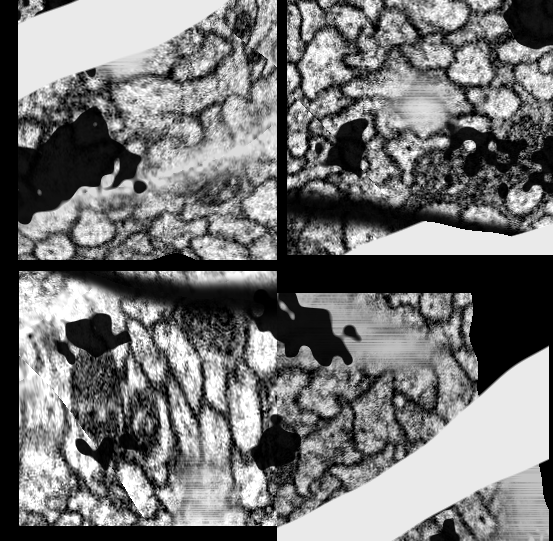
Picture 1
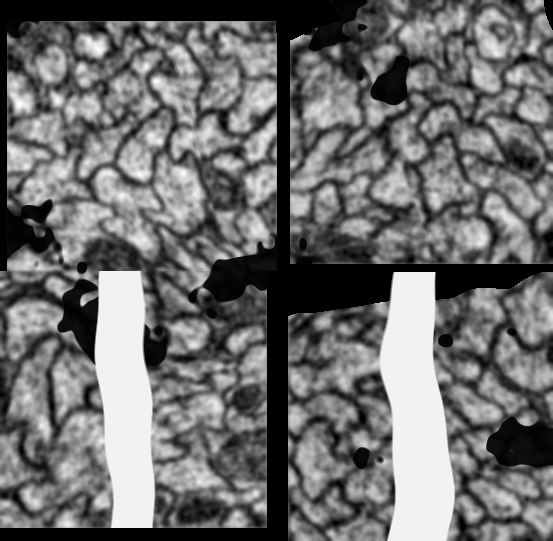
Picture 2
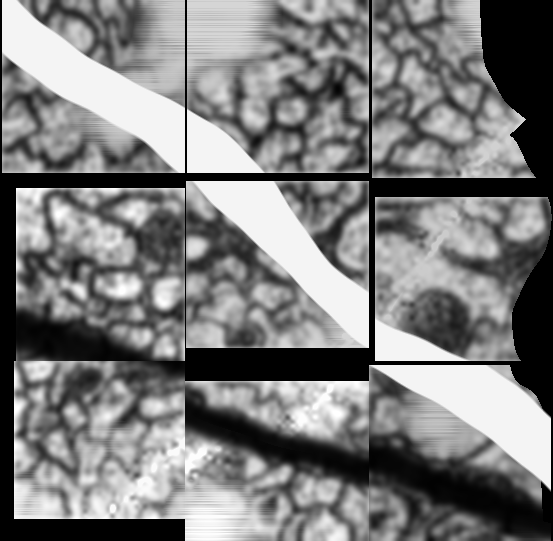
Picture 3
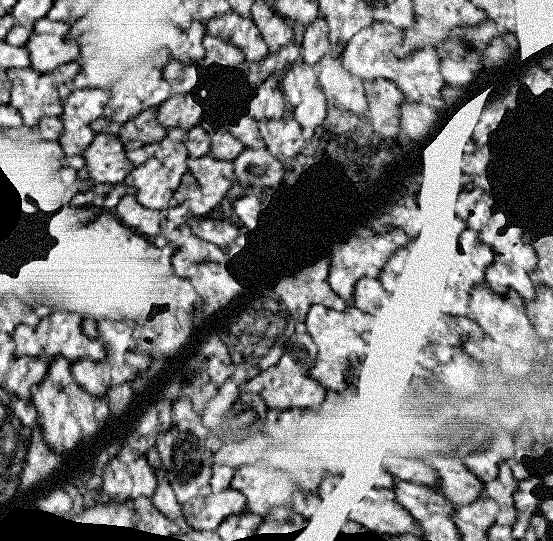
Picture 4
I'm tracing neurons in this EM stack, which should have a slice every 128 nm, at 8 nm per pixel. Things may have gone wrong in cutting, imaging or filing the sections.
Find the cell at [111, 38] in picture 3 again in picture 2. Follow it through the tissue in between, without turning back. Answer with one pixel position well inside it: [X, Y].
[318, 168]

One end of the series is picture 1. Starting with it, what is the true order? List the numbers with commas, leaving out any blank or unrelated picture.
1, 2, 4, 3

